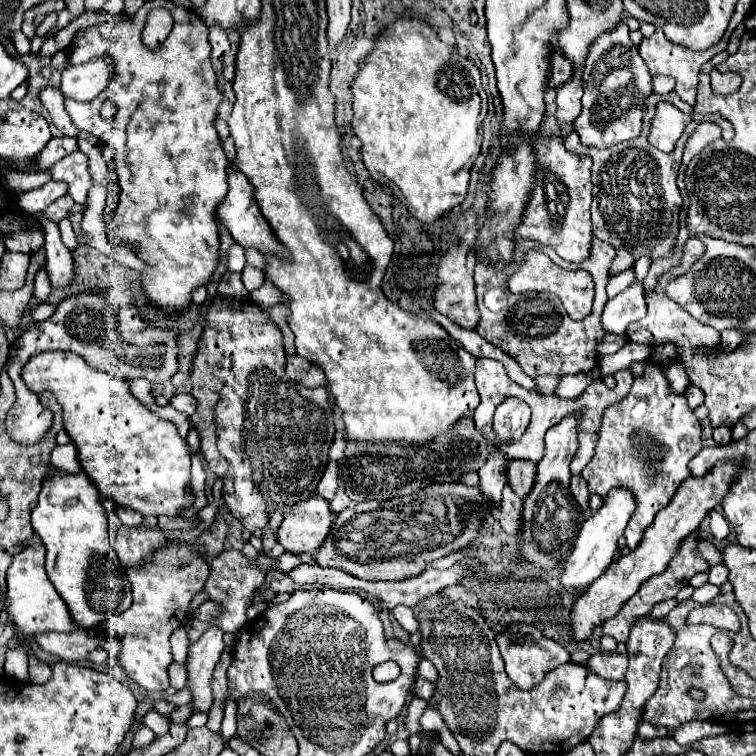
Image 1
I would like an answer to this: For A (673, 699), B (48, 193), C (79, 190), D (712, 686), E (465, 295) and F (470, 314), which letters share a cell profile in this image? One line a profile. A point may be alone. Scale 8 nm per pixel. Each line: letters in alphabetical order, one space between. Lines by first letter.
A D
B
C
E F

